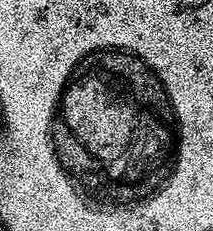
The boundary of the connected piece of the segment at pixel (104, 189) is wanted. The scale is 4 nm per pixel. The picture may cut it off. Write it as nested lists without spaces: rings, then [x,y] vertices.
[[[98,45],[98,49],[86,49],[82,57],[77,57],[73,63],[68,63],[66,77],[60,79],[58,95],[52,95],[50,108],[50,125],[44,126],[44,131],[50,140],[52,164],[64,174],[63,185],[68,191],[73,191],[84,204],[90,205],[92,211],[106,211],[110,214],[116,211],[129,211],[132,207],[153,203],[154,198],[167,189],[172,180],[172,174],[178,168],[178,157],[184,155],[184,127],[178,118],[176,103],[170,97],[168,79],[163,79],[162,72],[154,69],[151,61],[146,61],[142,53],[134,53],[134,49],[126,49],[126,45]]]

